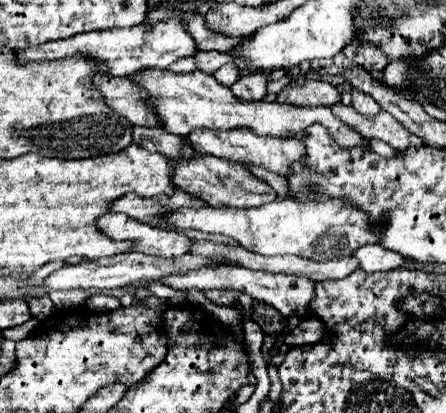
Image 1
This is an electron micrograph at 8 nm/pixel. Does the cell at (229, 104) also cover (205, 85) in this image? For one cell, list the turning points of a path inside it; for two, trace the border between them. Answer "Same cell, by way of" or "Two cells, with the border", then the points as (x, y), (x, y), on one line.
Same cell, by way of (217, 96)

